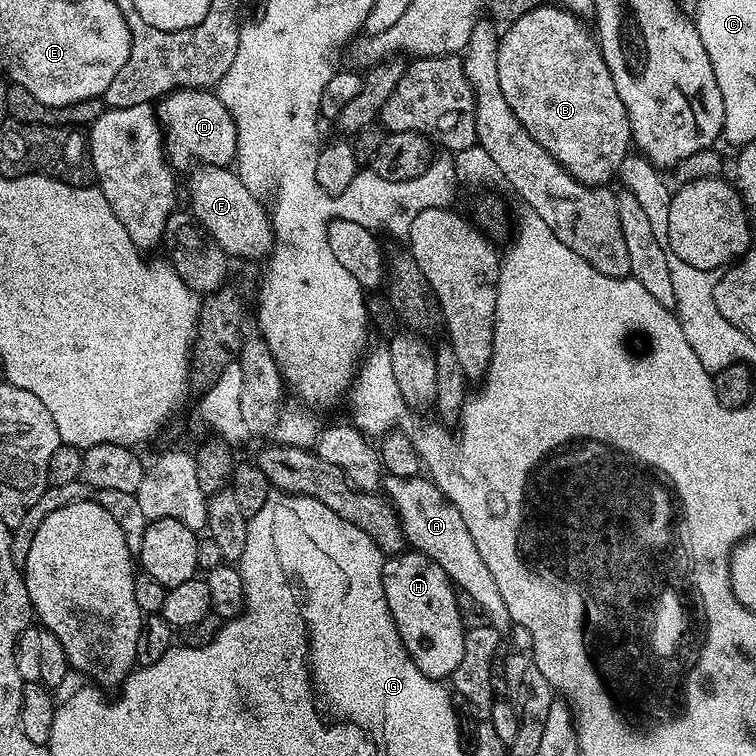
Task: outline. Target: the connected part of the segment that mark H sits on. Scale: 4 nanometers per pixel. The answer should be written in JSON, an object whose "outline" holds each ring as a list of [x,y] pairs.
{"outline":[[[415,550],[392,554],[384,561],[382,586],[394,626],[418,670],[431,680],[447,681],[462,662],[466,623],[460,617],[457,589],[442,566]]]}

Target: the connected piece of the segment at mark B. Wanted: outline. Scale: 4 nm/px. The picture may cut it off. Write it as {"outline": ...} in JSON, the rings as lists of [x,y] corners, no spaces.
{"outline":[[[541,3],[540,7],[522,14],[522,18],[511,21],[505,27],[508,29],[502,32],[497,46],[498,86],[531,138],[548,151],[574,179],[594,188],[608,186],[633,147],[630,118],[626,114],[626,106],[622,106],[622,98],[618,98],[614,78],[602,58],[597,37],[590,31],[589,25],[587,28],[584,25],[587,23],[581,17],[552,4]]]}

